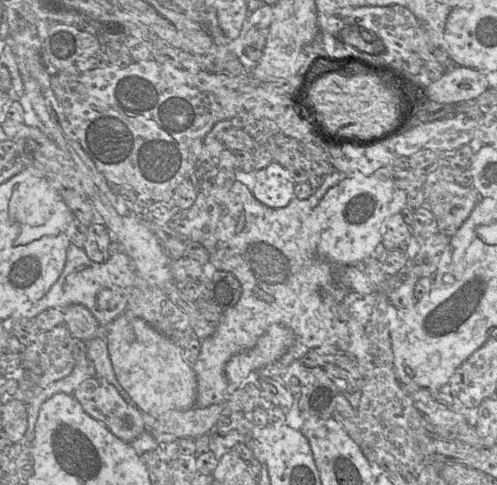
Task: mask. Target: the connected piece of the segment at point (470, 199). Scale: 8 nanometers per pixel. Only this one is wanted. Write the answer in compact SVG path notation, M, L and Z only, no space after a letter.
M440 179L427 187L426 205L437 221L438 231L451 237L469 217L480 197L473 187Z

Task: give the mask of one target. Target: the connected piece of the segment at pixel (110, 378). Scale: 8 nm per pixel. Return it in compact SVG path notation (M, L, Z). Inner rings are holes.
M98 335L89 341L85 341L87 345L87 357L90 359L96 369L96 376L100 377L112 384L120 394L120 396L131 404L131 399L125 390L119 384L113 366L110 360L107 342L103 335Z

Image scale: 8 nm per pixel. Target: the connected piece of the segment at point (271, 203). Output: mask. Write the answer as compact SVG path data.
M276 161L256 172L254 197L263 205L280 209L295 197L295 184L285 168Z

